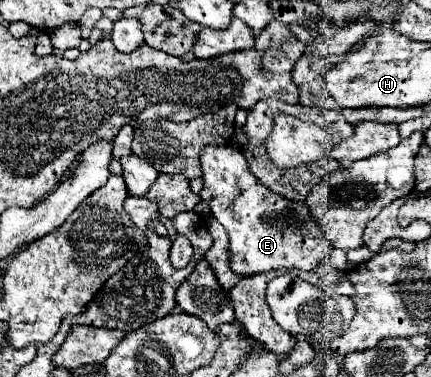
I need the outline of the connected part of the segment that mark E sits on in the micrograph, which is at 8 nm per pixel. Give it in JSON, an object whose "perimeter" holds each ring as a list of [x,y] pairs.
{"perimeter":[[[206,145],[202,149],[202,171],[204,171],[204,189],[200,191],[202,201],[206,201],[212,209],[212,215],[224,225],[224,229],[230,235],[230,267],[234,273],[244,275],[244,273],[264,273],[280,267],[288,269],[302,269],[302,271],[312,271],[318,267],[328,253],[332,251],[330,241],[326,241],[326,233],[322,233],[322,225],[310,217],[310,209],[302,201],[290,201],[268,187],[264,187],[252,173],[250,167],[246,165],[242,151],[238,147],[230,145]]]}

